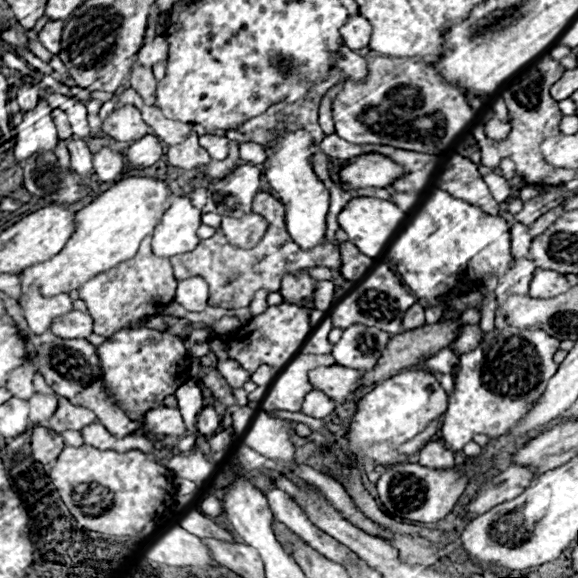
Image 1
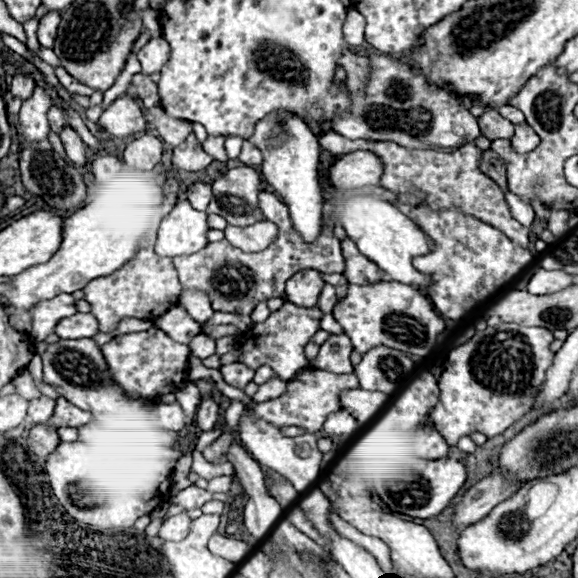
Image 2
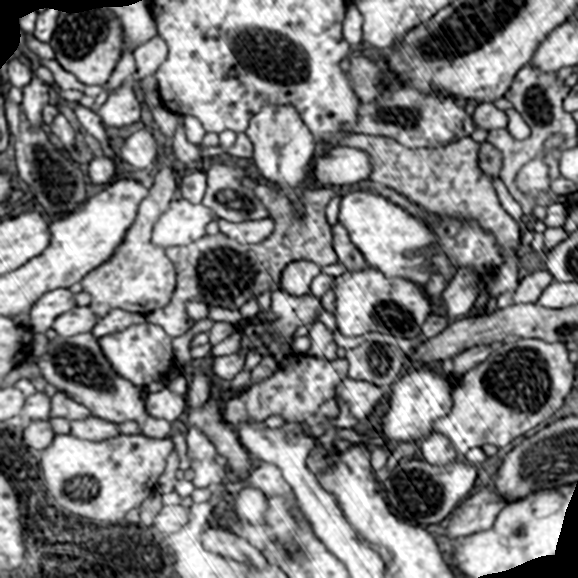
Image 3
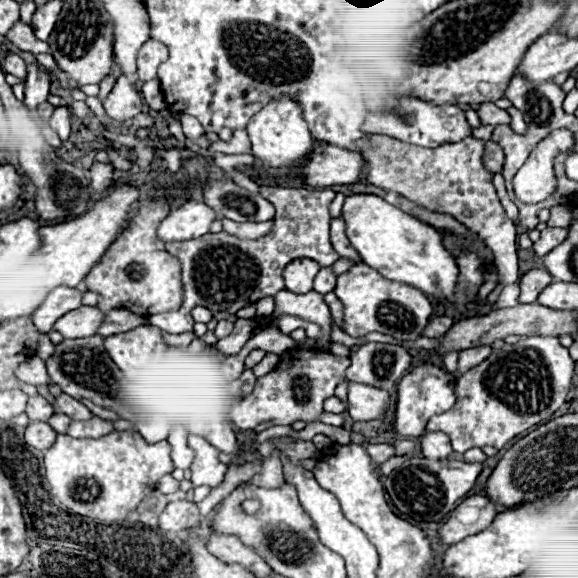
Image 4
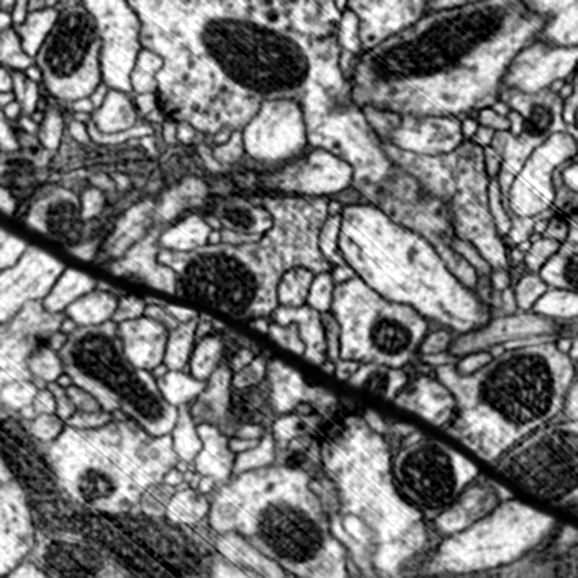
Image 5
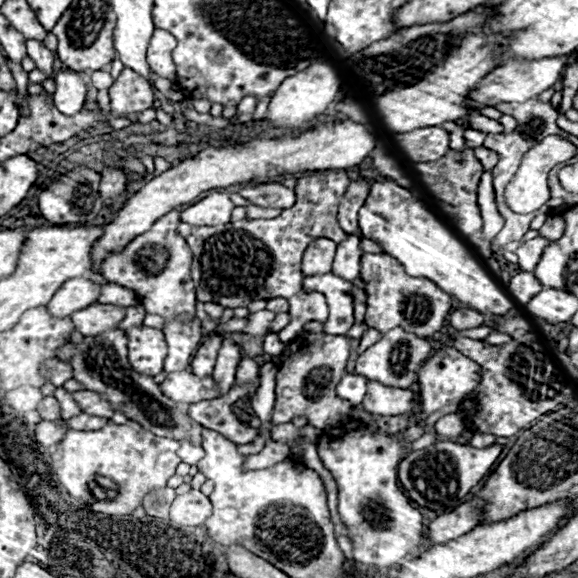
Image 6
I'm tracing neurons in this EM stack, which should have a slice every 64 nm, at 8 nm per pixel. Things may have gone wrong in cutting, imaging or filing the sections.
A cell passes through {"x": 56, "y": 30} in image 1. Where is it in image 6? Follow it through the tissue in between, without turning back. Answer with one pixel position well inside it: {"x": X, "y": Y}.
{"x": 51, "y": 2}

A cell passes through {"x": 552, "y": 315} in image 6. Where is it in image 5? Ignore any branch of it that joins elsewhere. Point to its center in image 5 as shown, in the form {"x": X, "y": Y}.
{"x": 559, "y": 303}

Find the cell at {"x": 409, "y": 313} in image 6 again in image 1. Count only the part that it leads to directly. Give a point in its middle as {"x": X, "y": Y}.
{"x": 373, "y": 295}

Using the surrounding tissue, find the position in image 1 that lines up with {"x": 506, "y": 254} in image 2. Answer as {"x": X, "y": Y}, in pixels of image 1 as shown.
{"x": 477, "y": 229}

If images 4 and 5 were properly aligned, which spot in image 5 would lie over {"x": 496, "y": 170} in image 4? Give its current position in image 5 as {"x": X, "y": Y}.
{"x": 491, "y": 180}

